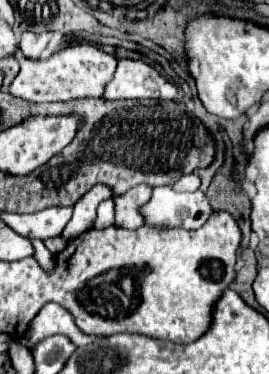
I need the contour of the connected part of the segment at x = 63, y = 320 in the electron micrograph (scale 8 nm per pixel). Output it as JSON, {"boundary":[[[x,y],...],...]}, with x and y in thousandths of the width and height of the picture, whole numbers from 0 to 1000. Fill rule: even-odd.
{"boundary":[[[175,810],[152,821],[152,832],[123,848],[123,858],[108,864],[108,880],[100,890],[71,906],[71,917],[86,917],[93,928],[130,928],[145,912],[160,912],[167,901],[190,901],[190,896],[249,896],[257,906],[271,906],[279,922],[323,922],[323,917],[346,917],[361,912],[368,901],[338,901],[338,896],[316,896],[279,864],[271,864],[271,848],[249,826],[234,826],[227,816],[212,810]]]}

